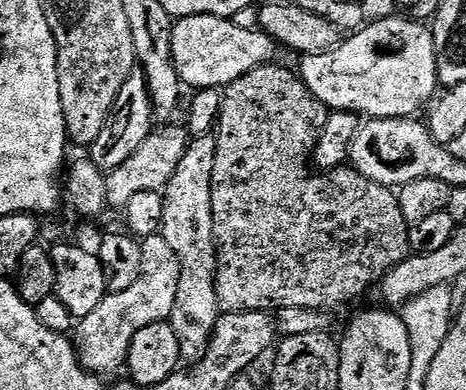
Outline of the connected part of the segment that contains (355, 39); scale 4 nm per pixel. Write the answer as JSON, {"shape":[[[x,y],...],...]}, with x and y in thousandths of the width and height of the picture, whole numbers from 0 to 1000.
{"shape":[[[835,41],[828,51],[805,54],[803,62],[785,59],[773,79],[760,79],[747,97],[734,100],[723,123],[693,138],[646,144],[642,159],[646,208],[667,231],[667,241],[676,241],[676,251],[685,251],[685,262],[693,262],[715,287],[777,287],[777,300],[805,308],[858,297],[893,300],[901,290],[895,285],[940,244],[938,121],[923,64],[876,51],[869,41]]]}

